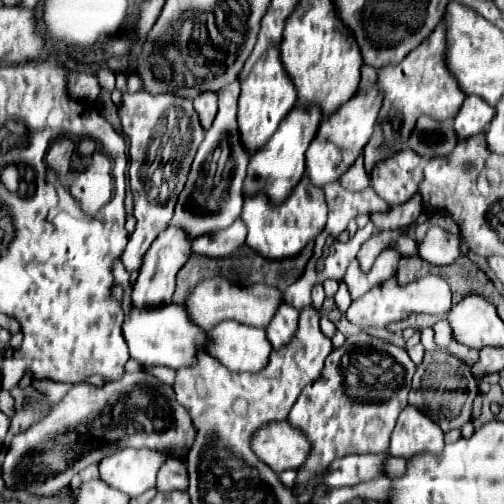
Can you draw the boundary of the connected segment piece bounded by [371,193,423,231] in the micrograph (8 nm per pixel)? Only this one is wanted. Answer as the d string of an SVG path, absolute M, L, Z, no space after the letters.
M417 193L411 197L411 201L406 201L402 205L389 207L387 211L377 211L371 215L373 223L383 231L383 229L395 229L395 227L407 227L411 225L423 212L423 201L421 195Z

